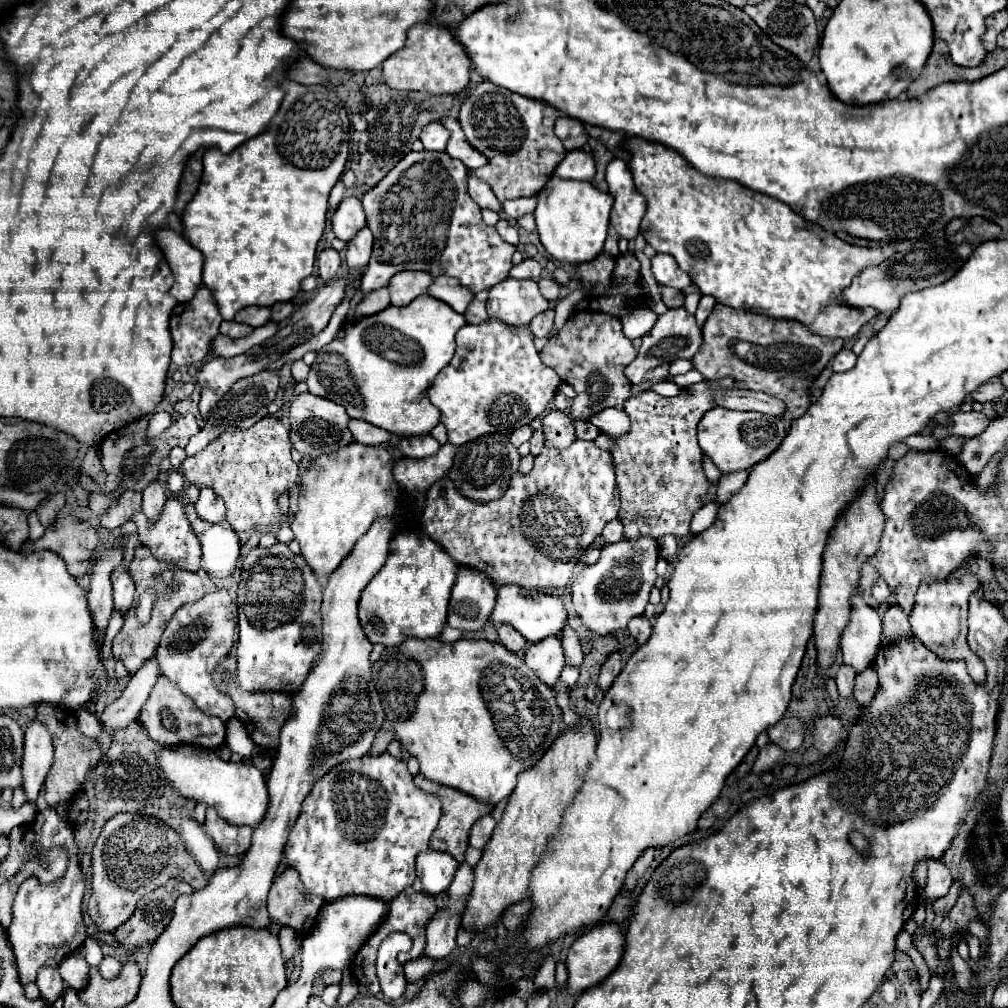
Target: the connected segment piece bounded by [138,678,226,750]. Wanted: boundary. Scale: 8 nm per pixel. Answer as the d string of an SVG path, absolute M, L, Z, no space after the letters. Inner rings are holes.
M158 678L156 686L150 692L150 698L142 706L138 720L148 730L148 736L160 746L176 746L176 744L196 744L208 750L216 750L226 742L226 724L220 718L204 716L198 712L194 702L178 692L178 686L166 678Z

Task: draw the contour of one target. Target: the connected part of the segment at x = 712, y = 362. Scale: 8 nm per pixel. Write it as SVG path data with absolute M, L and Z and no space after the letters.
M716 304L714 312L702 326L702 332L704 342L692 358L694 370L698 370L706 380L730 376L742 384L740 388L766 392L780 398L786 404L782 414L784 420L796 420L808 410L814 380L820 378L822 370L844 346L842 338L814 336L804 324L798 324L796 320L774 320L766 314L736 310L724 304Z

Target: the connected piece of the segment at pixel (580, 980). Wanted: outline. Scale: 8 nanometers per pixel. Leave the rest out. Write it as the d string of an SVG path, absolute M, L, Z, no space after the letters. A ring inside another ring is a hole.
M598 924L594 928L590 928L588 932L584 932L568 950L568 958L566 958L566 966L568 966L568 992L570 994L582 994L584 990L588 990L590 986L596 986L598 982L602 982L610 972L616 970L616 966L622 960L624 954L624 942L626 942L626 934L620 928L620 924Z

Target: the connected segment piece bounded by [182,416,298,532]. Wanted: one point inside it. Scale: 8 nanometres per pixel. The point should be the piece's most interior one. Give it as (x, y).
(248, 470)

